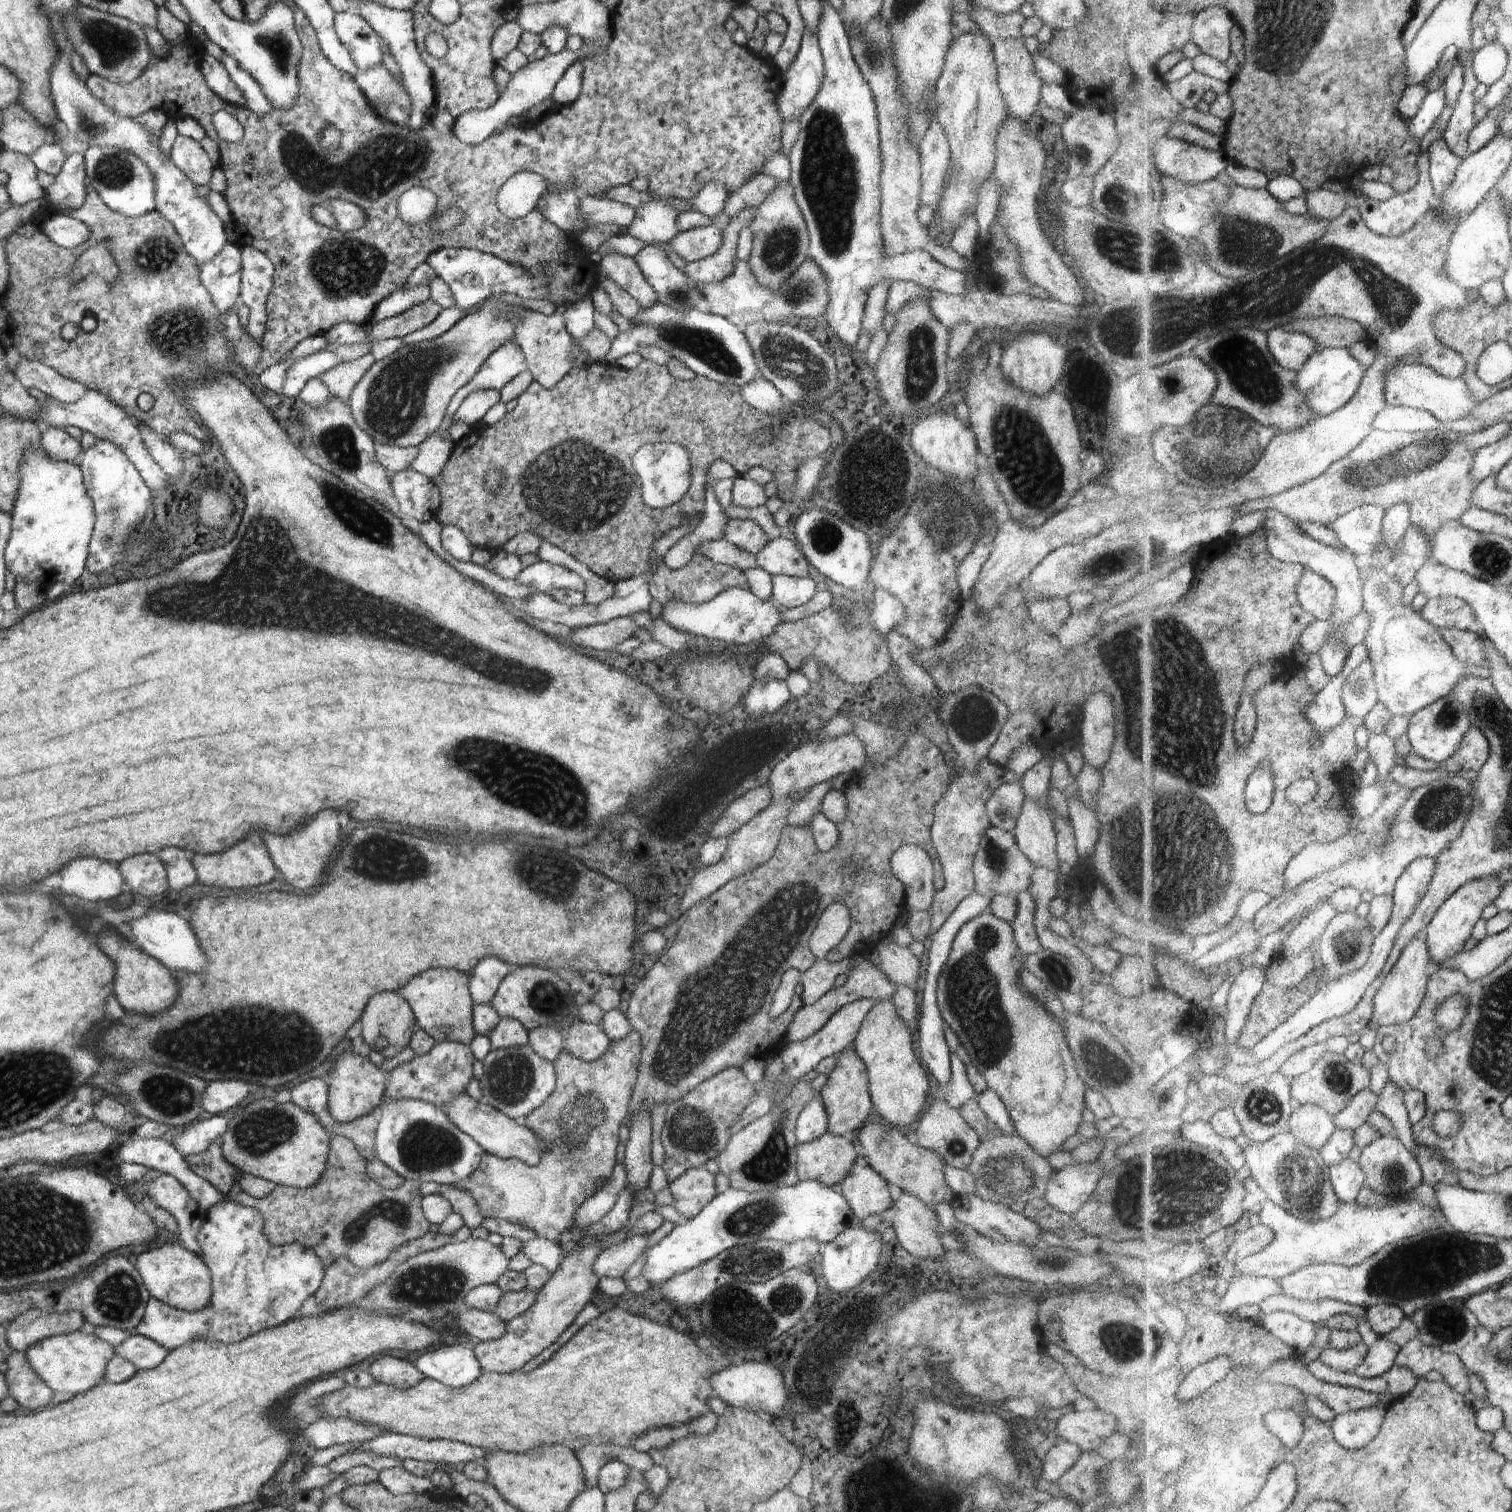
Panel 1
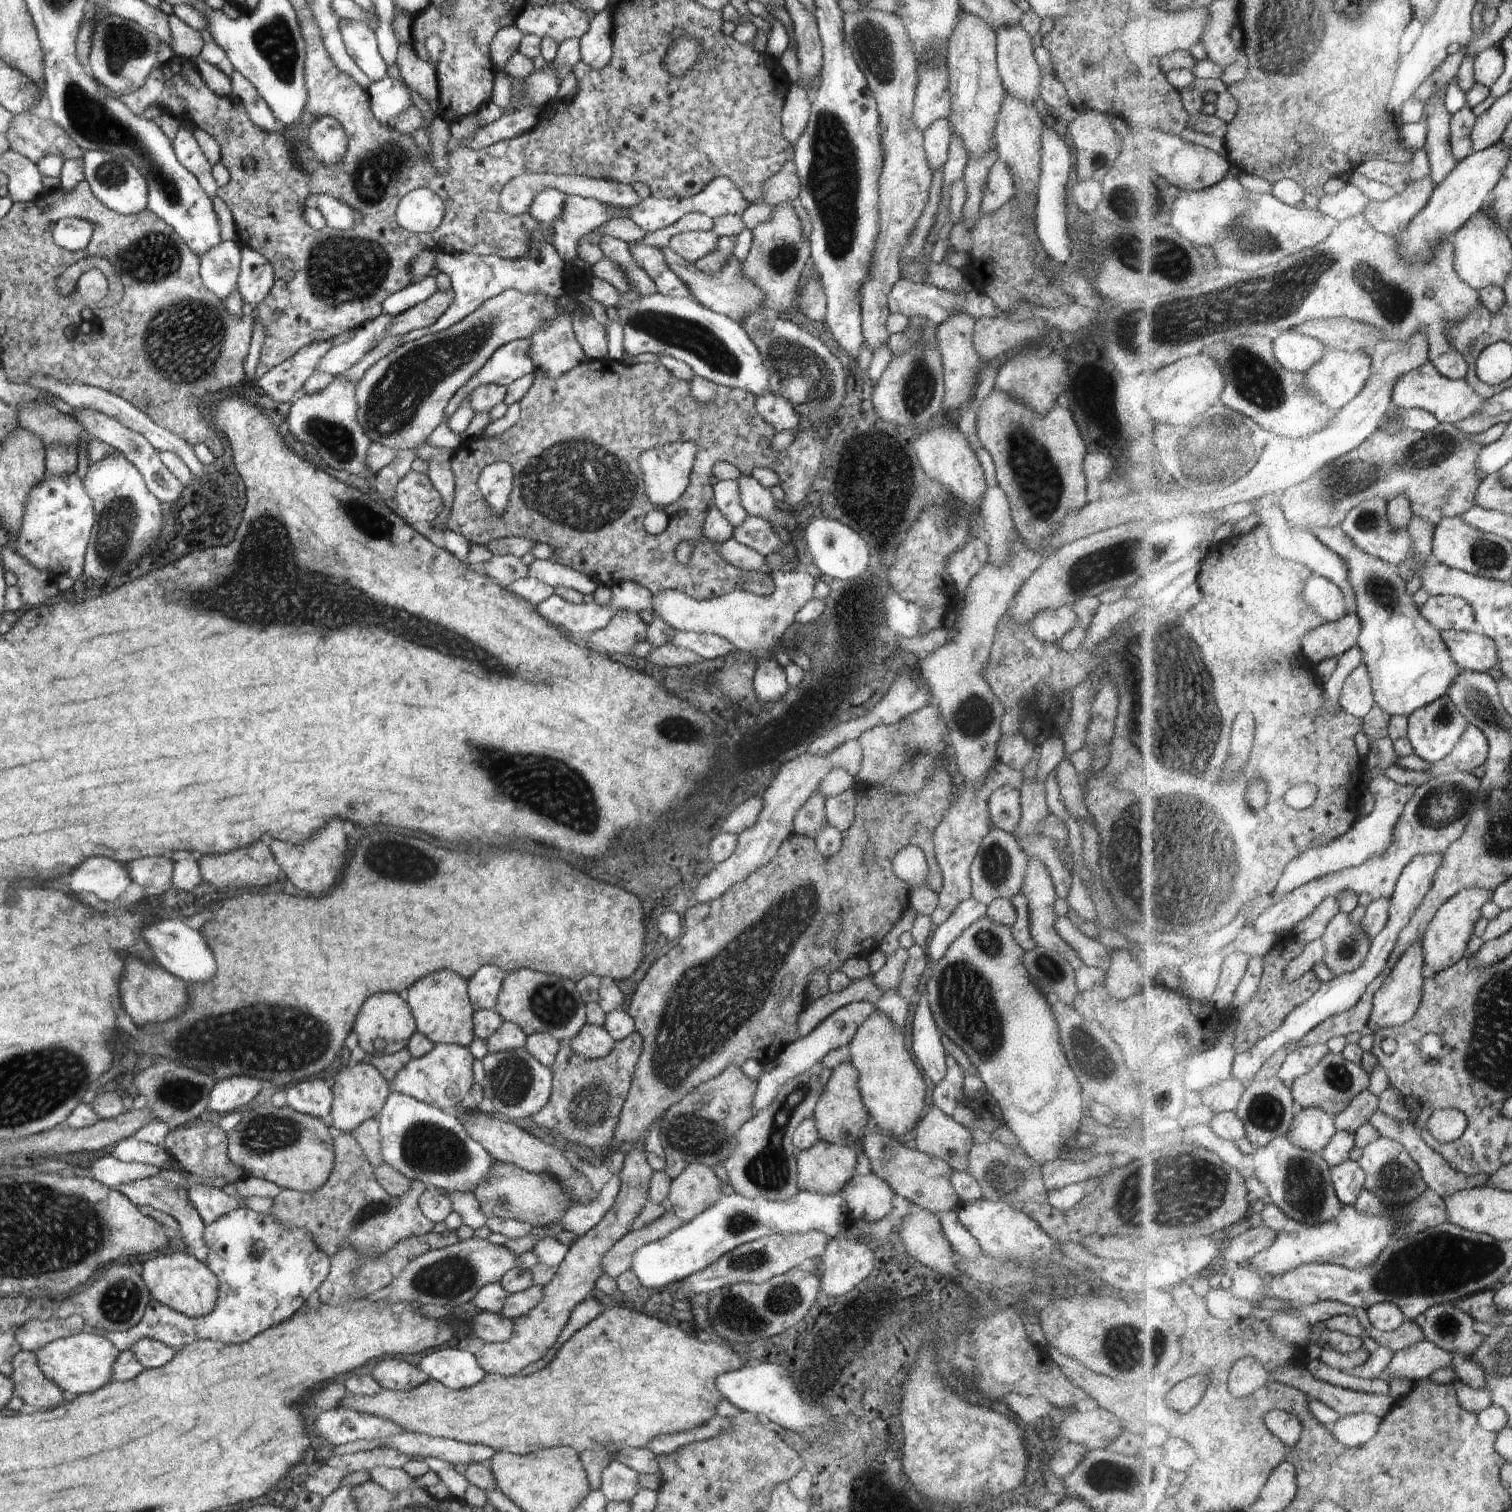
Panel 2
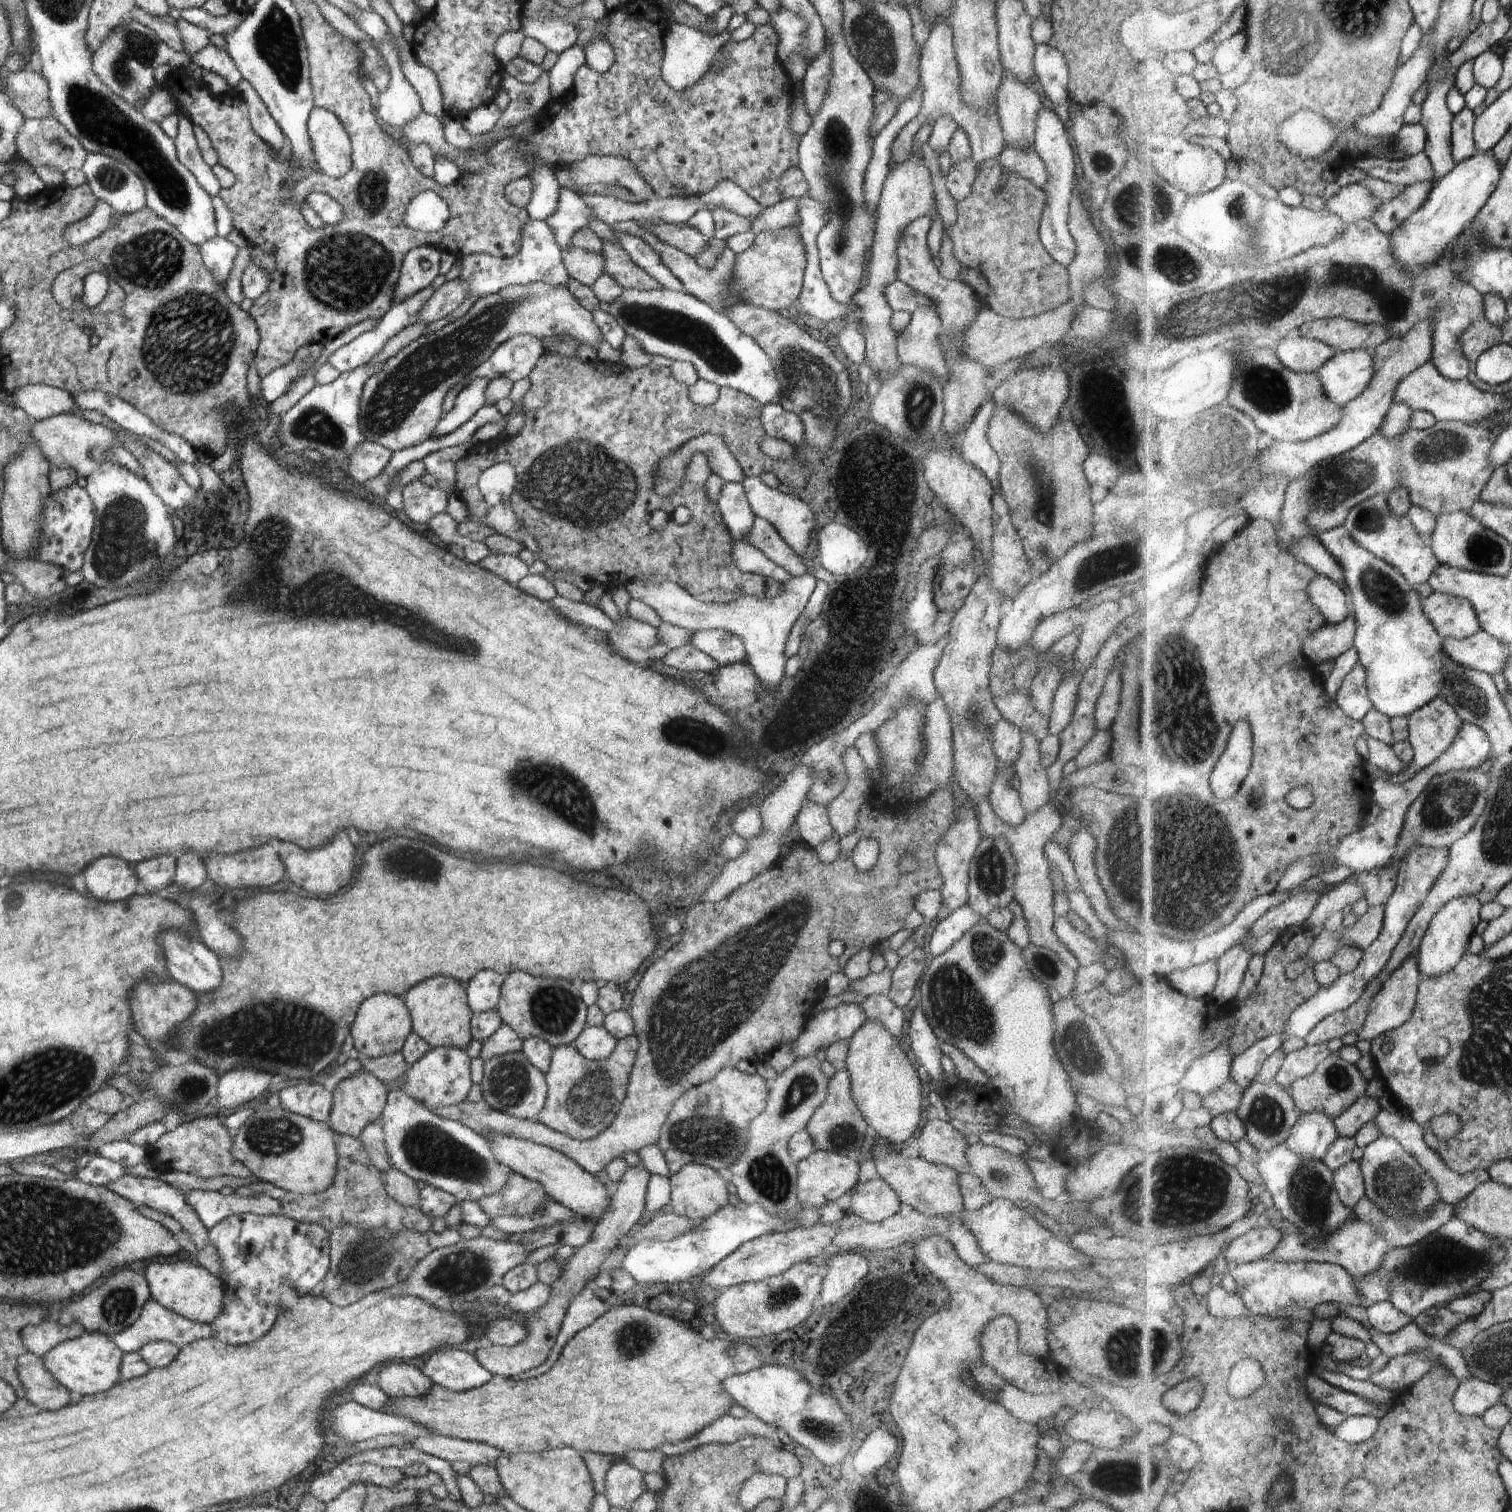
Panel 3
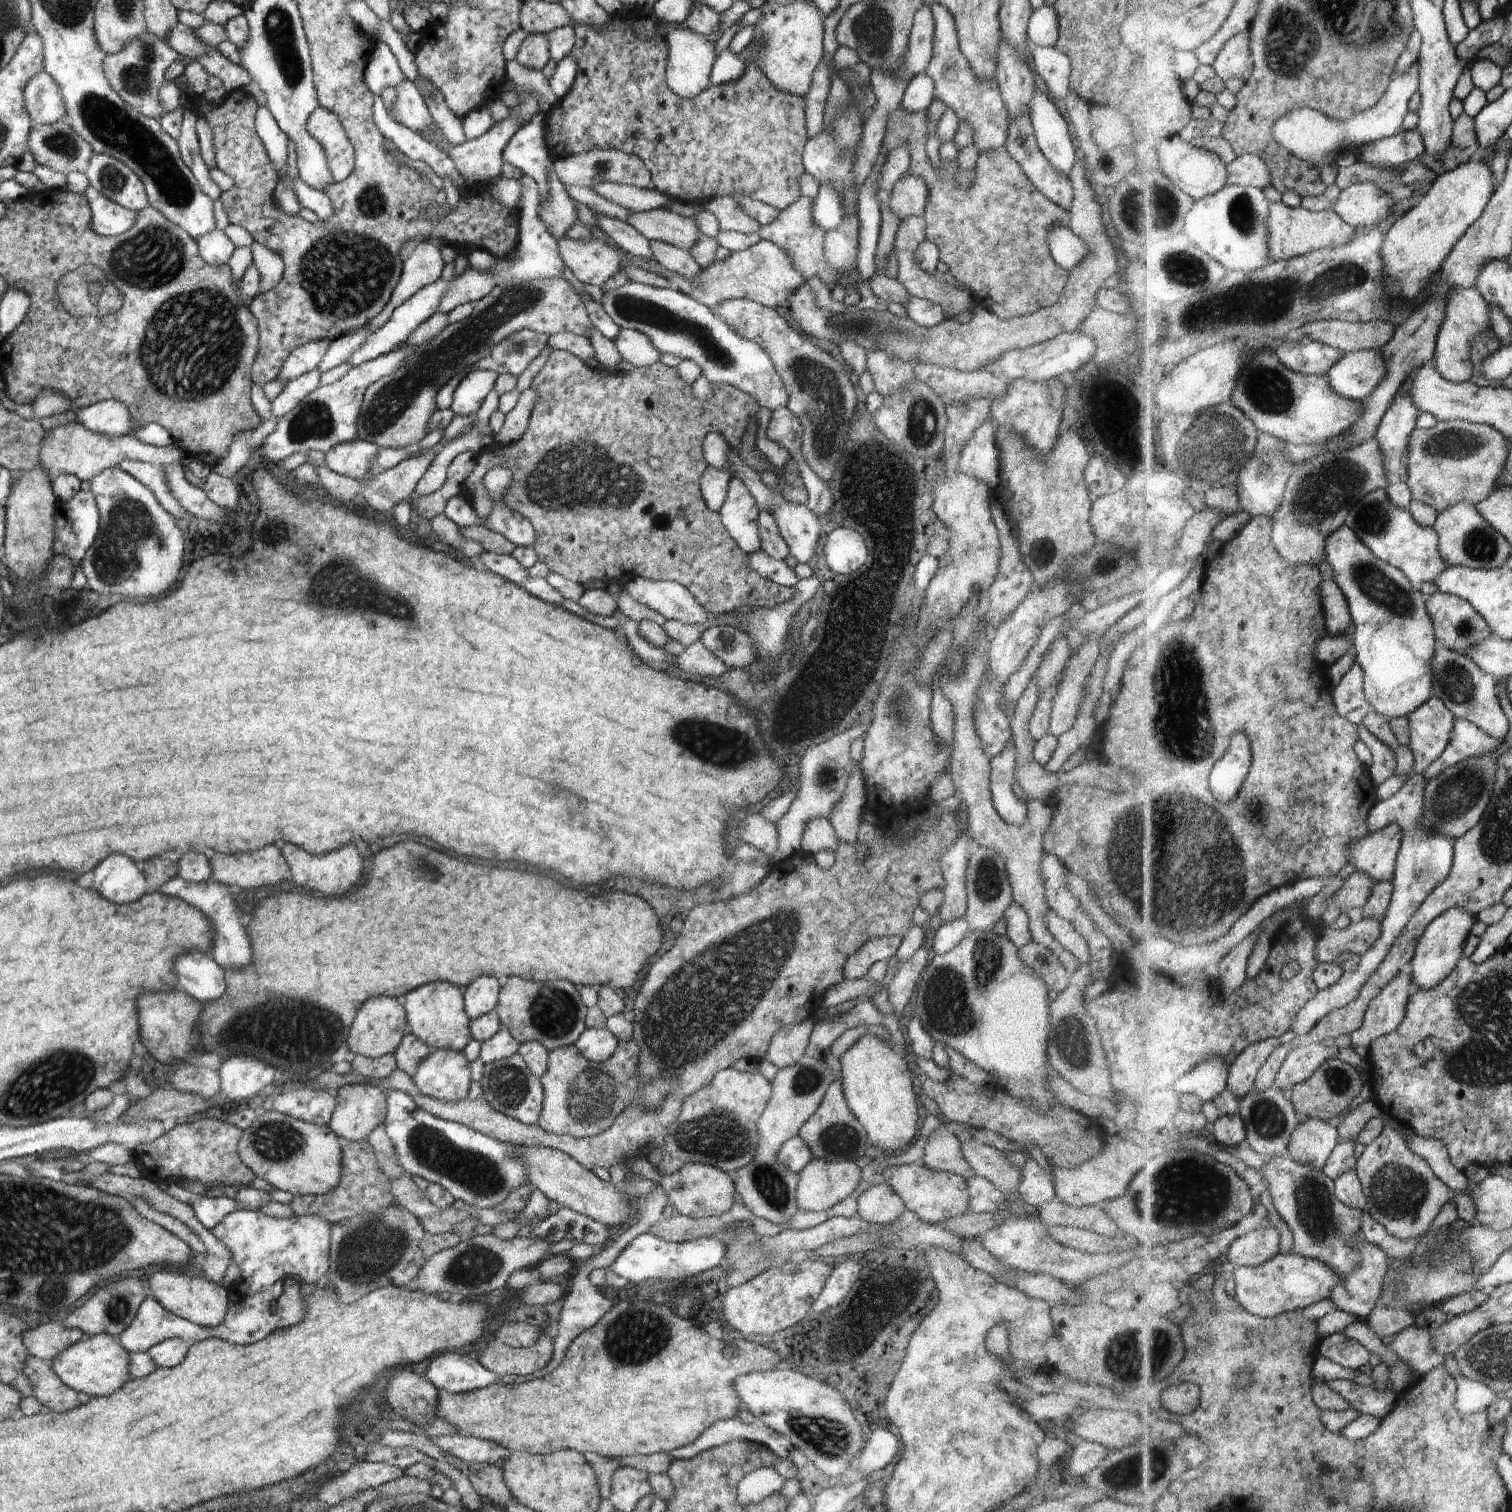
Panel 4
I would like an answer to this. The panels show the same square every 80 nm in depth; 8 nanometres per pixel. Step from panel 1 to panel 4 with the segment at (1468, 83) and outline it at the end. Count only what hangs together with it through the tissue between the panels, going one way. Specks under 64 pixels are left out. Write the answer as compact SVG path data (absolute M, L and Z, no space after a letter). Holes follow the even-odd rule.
M1464 114L1455 120L1455 132L1450 150L1442 156L1439 162L1434 162L1430 158L1424 161L1439 173L1441 171L1451 172L1464 164L1469 164L1480 155L1481 151L1476 130L1476 120L1468 116L1468 114Z

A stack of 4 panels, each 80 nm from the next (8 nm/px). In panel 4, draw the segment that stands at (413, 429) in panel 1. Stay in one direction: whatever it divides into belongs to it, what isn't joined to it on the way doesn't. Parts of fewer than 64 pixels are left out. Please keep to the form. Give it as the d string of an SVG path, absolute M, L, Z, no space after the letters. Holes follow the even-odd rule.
M564 276L495 286L474 304L468 318L442 328L438 336L416 346L396 372L381 377L366 388L357 420L358 439L376 444L379 448L396 450L418 444L426 437L429 420L438 410L438 390L448 384L456 373L467 373L476 362L490 356L496 344L520 330L532 330L548 337L557 333L586 337L594 326L585 306Z

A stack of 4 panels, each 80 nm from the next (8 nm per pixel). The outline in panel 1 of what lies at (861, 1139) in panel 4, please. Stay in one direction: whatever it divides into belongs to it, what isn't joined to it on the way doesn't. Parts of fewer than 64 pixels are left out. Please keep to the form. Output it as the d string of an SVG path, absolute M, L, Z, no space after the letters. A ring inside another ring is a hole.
M854 1050L842 1052L836 1066L829 1074L828 1082L822 1087L820 1098L827 1112L826 1133L844 1137L846 1132L859 1132L874 1111L868 1092L868 1073L865 1064Z

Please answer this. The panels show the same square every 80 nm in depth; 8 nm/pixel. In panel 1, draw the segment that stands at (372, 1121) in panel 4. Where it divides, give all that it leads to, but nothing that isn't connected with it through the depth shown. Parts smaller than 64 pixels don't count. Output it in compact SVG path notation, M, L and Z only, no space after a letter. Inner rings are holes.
M351 1051L342 1054L328 1075L330 1085L327 1108L330 1118L338 1124L346 1124L366 1115L376 1115L382 1105L388 1081L388 1076L382 1072L368 1057L361 1057Z

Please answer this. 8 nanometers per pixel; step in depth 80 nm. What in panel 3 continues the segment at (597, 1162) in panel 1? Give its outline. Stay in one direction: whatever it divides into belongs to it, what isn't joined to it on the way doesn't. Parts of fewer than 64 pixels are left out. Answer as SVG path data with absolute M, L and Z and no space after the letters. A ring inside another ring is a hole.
M634 1035L618 1039L614 1052L607 1059L597 1061L581 1055L572 1044L554 1048L549 1071L545 1074L547 1097L537 1121L579 1141L604 1132L626 1098L629 1074L638 1049L639 1042ZM510 1171L502 1190L497 1195L484 1197L478 1204L493 1219L532 1214L548 1199L549 1196L540 1184Z

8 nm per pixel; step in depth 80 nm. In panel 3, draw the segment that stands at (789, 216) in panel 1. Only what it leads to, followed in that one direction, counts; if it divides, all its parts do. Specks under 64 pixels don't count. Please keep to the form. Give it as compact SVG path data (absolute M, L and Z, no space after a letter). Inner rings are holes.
M788 227L778 235L755 235L754 244L735 256L729 290L740 300L780 312L796 304L803 287L806 251L798 228Z

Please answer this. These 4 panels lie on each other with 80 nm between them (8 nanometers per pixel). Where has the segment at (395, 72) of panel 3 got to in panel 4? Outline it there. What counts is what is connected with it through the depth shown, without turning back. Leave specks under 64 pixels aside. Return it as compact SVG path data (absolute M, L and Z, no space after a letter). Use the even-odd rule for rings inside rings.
M402 80L394 88L394 102L387 113L394 122L410 128L421 137L424 136L432 144L448 142L444 132L436 128L437 125L427 110L422 94L418 92L418 88L415 88L412 82Z

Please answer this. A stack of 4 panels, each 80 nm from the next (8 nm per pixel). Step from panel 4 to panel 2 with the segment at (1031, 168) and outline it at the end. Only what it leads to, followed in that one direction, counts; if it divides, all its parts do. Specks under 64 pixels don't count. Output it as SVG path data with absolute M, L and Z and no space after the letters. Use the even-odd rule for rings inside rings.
M996 159L987 174L980 211L986 214L996 212L1008 202L1012 194L1014 194L1012 171L1003 160Z

